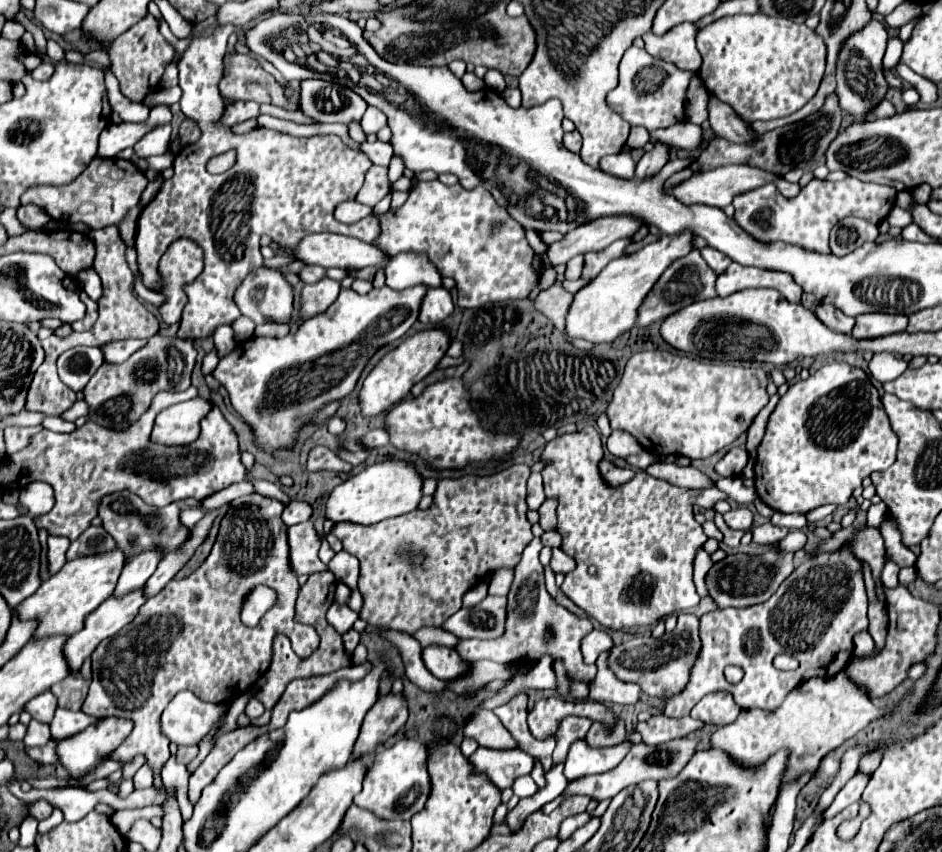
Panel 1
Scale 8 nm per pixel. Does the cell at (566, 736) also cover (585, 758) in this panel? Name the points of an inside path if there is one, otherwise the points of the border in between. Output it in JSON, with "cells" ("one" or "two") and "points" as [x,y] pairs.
{"cells":"two","points":[[564,763],[566,761],[566,758],[569,757],[570,748],[573,746],[573,743],[577,742],[578,740],[585,739]]}

